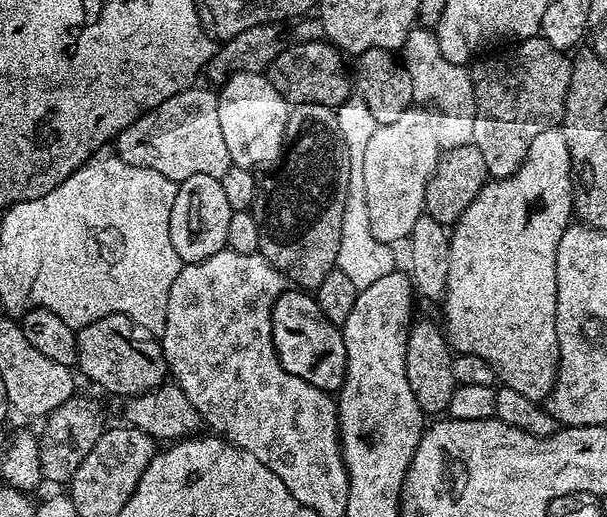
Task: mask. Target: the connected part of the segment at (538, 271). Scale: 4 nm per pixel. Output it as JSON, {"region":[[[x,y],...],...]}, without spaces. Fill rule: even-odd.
{"region":[[[560,125],[547,128],[531,140],[525,162],[506,178],[490,180],[452,227],[451,268],[443,299],[443,329],[457,354],[483,356],[496,372],[500,385],[515,388],[527,400],[544,403],[557,382],[559,340],[555,332],[557,285],[555,256],[563,232],[574,221],[573,165]]]}

